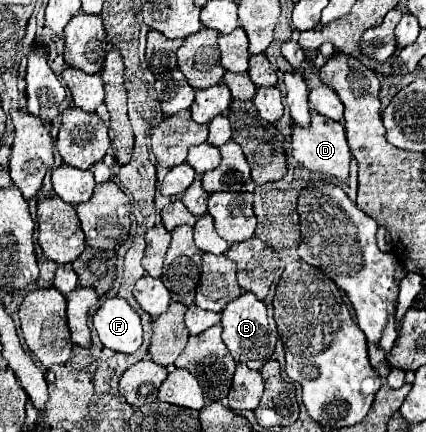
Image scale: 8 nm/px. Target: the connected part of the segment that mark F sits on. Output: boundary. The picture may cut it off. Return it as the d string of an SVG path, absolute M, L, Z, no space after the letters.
M120 296L106 298L94 314L94 330L106 348L134 354L142 344L138 312Z

